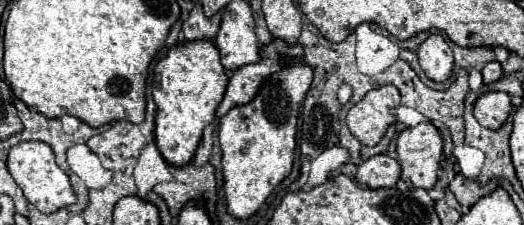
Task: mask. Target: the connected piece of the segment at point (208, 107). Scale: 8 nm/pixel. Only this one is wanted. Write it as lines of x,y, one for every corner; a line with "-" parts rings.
197,40
173,46
153,70
153,100
157,104
155,146
169,166
187,166
201,142
203,128
215,120
215,110
227,88
227,72
213,42

